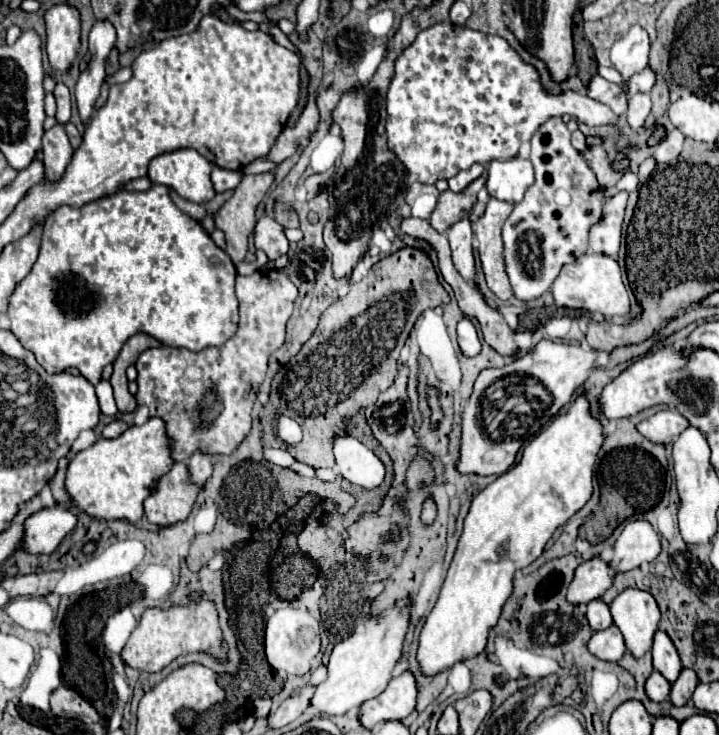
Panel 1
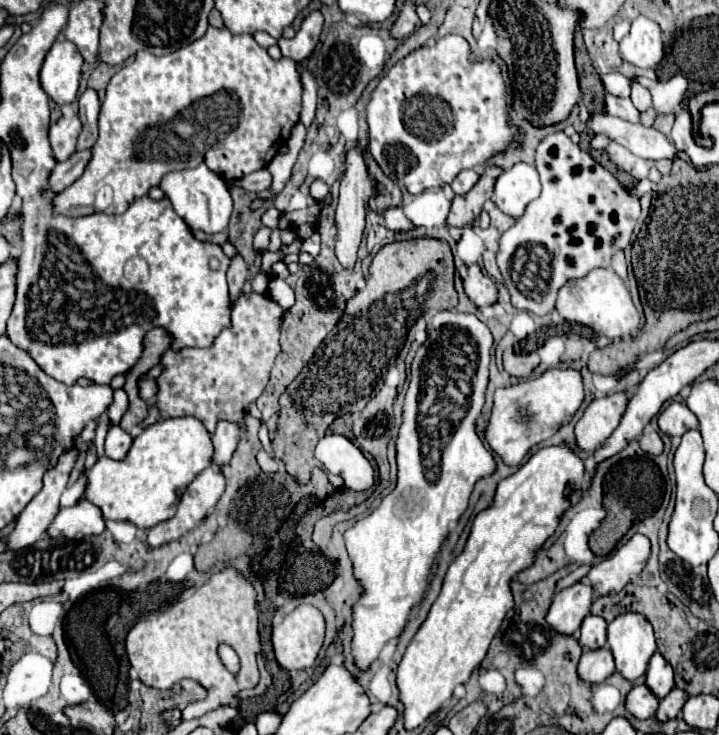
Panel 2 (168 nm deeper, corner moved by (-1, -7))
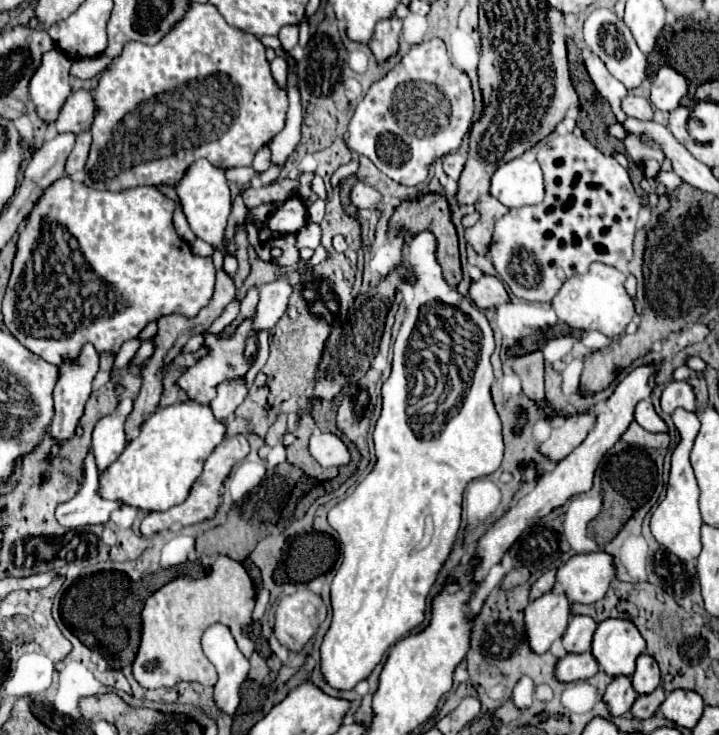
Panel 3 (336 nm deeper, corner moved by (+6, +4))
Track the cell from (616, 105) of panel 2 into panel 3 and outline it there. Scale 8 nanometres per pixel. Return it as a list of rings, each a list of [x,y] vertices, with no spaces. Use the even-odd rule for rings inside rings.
[[[638,96],[624,98],[624,112],[632,118],[638,118],[638,120],[652,120],[654,118],[652,104],[646,98],[638,98]]]

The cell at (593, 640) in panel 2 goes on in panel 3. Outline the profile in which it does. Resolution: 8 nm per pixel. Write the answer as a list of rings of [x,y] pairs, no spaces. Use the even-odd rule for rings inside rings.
[[[572,616],[570,624],[566,628],[566,634],[562,636],[562,644],[564,644],[566,652],[570,652],[570,654],[588,652],[594,630],[596,630],[596,622],[590,616]]]

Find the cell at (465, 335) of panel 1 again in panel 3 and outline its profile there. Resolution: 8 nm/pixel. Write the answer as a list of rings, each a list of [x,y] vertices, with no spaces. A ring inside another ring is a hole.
[[[422,230],[418,232],[408,248],[406,248],[406,264],[412,272],[412,288],[414,288],[414,300],[412,304],[406,306],[406,316],[404,316],[404,322],[400,326],[400,332],[398,332],[398,338],[394,342],[394,356],[392,356],[392,372],[388,376],[388,380],[382,384],[382,414],[374,426],[374,432],[372,432],[372,438],[374,438],[374,452],[376,452],[376,464],[374,464],[374,470],[356,486],[356,490],[340,500],[330,512],[328,512],[328,522],[330,526],[338,532],[340,536],[340,542],[342,542],[342,548],[344,548],[344,560],[334,576],[334,582],[332,582],[332,624],[322,640],[322,646],[320,646],[320,672],[322,672],[322,678],[336,690],[352,690],[356,688],[356,684],[364,678],[370,676],[370,672],[374,670],[374,666],[382,660],[382,656],[388,652],[388,648],[398,642],[402,636],[406,636],[406,632],[418,628],[422,622],[424,622],[424,614],[426,614],[426,598],[438,578],[438,572],[442,570],[444,562],[448,560],[450,552],[452,552],[452,546],[456,542],[456,534],[460,530],[460,504],[462,504],[462,492],[466,488],[466,484],[470,480],[476,480],[476,478],[482,478],[482,476],[490,476],[492,472],[498,470],[500,462],[502,462],[502,456],[504,456],[504,442],[502,442],[502,422],[500,422],[500,416],[494,408],[494,400],[490,396],[490,384],[494,380],[494,372],[492,372],[492,364],[490,364],[490,356],[494,352],[494,334],[492,334],[492,328],[486,320],[486,316],[472,304],[470,298],[462,296],[456,288],[452,288],[444,274],[442,274],[442,268],[436,260],[436,236],[430,232],[430,230]],[[444,370],[446,376],[442,374]],[[432,372],[432,374],[430,374]],[[432,376],[436,378],[436,382],[432,384]],[[446,400],[446,402],[444,402]]]

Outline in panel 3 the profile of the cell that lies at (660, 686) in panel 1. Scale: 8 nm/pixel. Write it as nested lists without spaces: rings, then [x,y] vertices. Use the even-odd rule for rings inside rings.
[[[616,676],[602,698],[610,710],[612,716],[622,716],[626,712],[630,712],[632,708],[632,700],[636,700],[636,692],[632,688],[632,682],[628,676]]]

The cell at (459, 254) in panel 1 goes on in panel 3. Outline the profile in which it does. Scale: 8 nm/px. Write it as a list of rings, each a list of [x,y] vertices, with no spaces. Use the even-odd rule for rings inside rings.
[[[484,276],[470,286],[470,298],[480,308],[498,308],[506,302],[510,302],[510,296],[504,288],[504,284],[494,276]]]

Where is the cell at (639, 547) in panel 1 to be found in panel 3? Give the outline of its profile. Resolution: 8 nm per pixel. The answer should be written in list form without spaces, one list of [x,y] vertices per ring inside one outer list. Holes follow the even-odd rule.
[[[592,552],[572,556],[558,568],[556,582],[570,602],[594,604],[604,598],[610,580],[614,578],[612,556],[606,552]]]

